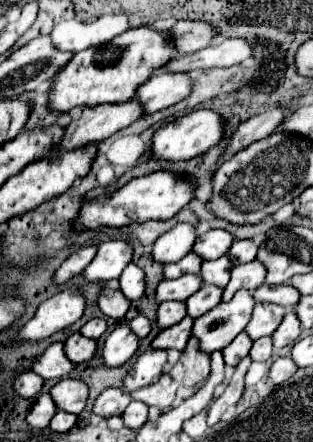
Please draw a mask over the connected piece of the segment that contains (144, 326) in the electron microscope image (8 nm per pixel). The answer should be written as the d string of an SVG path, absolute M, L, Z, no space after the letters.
M138 315L132 321L128 321L128 327L132 329L132 333L138 335L138 339L144 339L150 333L150 321L144 315Z

